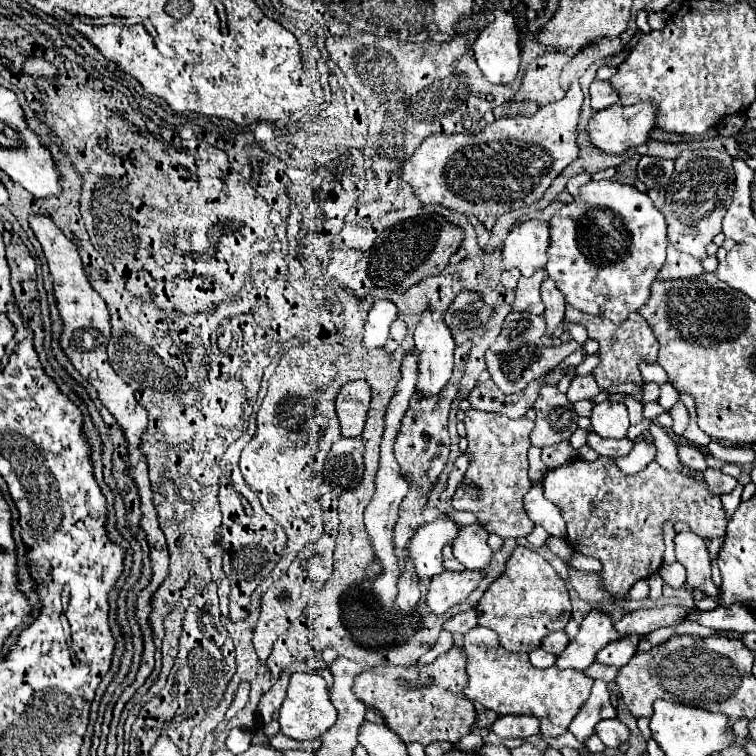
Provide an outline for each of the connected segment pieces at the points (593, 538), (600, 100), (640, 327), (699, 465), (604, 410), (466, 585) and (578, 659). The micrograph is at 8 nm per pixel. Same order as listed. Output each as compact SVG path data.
M600 456L594 462L586 462L580 458L570 460L546 472L544 496L560 508L562 518L566 520L568 526L566 540L570 542L570 546L602 562L600 576L604 578L606 588L614 594L626 594L636 580L644 580L658 572L664 556L664 532L662 532L664 522L686 522L694 534L706 540L726 536L726 524L728 524L726 512L722 508L720 498L712 496L706 490L706 482L694 482L684 474L666 472L656 462L648 464L646 470L628 476L616 466L612 458L606 456Z
M594 80L590 86L590 94L592 94L592 106L596 110L604 110L620 102L620 96L616 96L616 90L610 84L610 80Z
M566 306L564 322L560 325L558 330L554 331L555 337L560 337L564 332L567 322L580 322L588 328L588 336L596 338L600 344L600 366L594 368L592 376L596 378L598 386L602 390L610 388L610 386L618 386L624 382L636 382L642 384L642 376L638 370L638 362L640 360L648 360L648 362L656 362L656 354L658 354L658 342L648 326L648 322L636 312L630 314L628 320L624 320L622 324L612 324L604 318L596 318L590 314L580 314L580 310Z
M678 446L678 454L680 454L682 464L688 466L688 468L692 468L692 470L704 472L708 468L706 456L696 446Z
M602 402L596 404L592 410L592 430L602 438L624 438L630 422L628 422L628 410L624 402Z
M444 570L442 574L432 578L428 586L426 604L432 608L432 612L444 614L450 606L456 606L462 600L466 600L478 588L484 576L486 576L484 572L472 572L472 570L464 572Z
M594 608L580 624L580 632L576 638L570 640L568 650L558 656L556 666L572 668L572 670L586 670L590 664L596 662L596 654L606 648L610 642L620 638L628 638L614 628L614 620L608 612Z

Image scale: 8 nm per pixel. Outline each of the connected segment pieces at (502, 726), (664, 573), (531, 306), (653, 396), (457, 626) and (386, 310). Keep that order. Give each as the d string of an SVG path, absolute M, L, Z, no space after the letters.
M498 716L498 720L492 724L492 732L500 738L530 738L540 732L540 722L536 718L528 716Z
M674 562L670 566L662 566L658 572L666 584L670 584L672 588L682 588L686 586L686 568L680 562Z
M538 268L530 278L520 276L518 280L518 288L516 288L516 300L512 304L514 310L520 312L532 312L532 314L542 314L544 312L544 304L540 298L540 284L546 276L544 268Z
M650 382L650 384L642 386L642 400L644 402L656 402L658 396L660 396L660 386L658 384Z
M468 608L464 612L458 612L450 620L446 620L444 622L444 630L450 630L450 632L466 632L466 630L478 626L478 618L480 618L480 610Z
M380 298L372 304L368 318L366 318L366 330L364 330L364 346L378 348L384 346L390 336L390 326L398 318L398 308L392 300Z

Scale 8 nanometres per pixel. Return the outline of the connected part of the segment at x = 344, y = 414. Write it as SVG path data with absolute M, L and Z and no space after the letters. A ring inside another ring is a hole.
M354 380L340 388L336 396L336 412L344 438L360 438L370 410L372 390L366 380Z

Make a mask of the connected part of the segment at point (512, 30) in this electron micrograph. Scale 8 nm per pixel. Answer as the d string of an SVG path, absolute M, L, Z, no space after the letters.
M494 10L494 16L496 20L478 36L474 56L492 84L510 84L520 66L520 32L508 12Z

